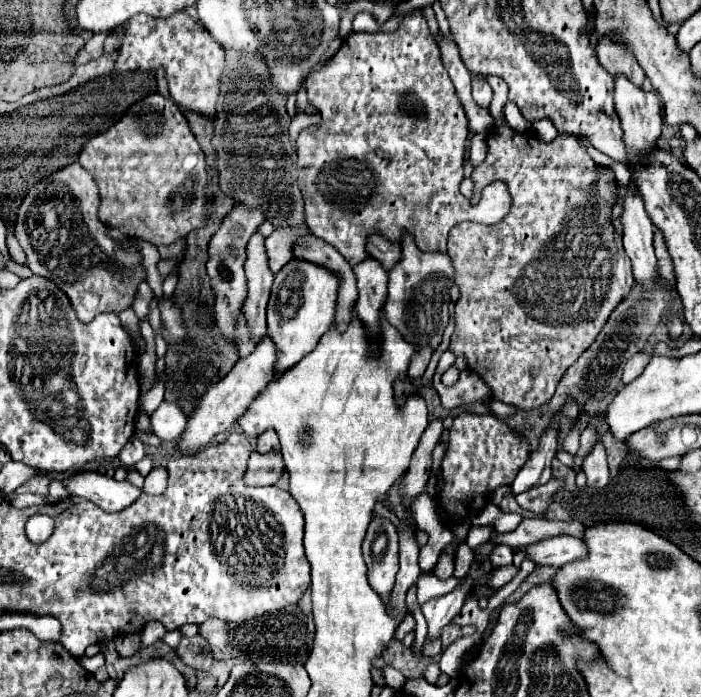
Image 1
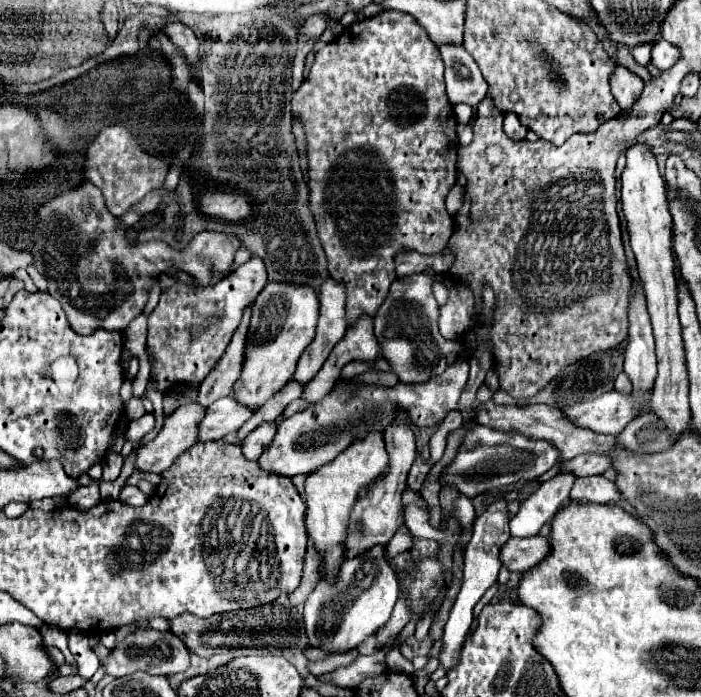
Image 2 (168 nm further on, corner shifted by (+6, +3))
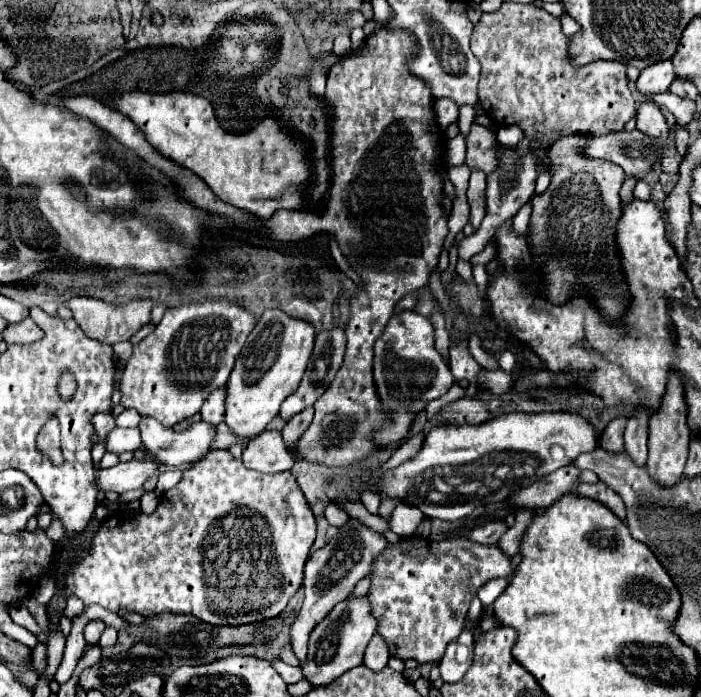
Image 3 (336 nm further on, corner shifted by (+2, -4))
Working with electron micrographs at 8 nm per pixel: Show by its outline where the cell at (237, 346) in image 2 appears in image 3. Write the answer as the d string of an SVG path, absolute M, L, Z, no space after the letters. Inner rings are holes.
M220 387L220 389L212 391L212 395L208 395L200 413L202 413L204 421L218 425L224 421L224 409L226 409L226 387Z

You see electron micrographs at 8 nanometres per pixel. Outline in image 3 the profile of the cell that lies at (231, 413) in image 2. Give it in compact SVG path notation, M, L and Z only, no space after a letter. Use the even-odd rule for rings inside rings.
M144 415L140 419L140 431L148 453L154 453L156 459L160 459L164 465L178 467L182 463L194 463L208 455L218 427L206 421L198 421L188 429L176 433L174 429L168 429L156 419Z

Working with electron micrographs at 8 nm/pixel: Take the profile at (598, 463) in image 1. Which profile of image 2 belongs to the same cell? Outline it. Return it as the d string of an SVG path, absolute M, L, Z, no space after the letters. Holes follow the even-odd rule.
M586 476L586 478L576 478L570 498L608 504L608 502L618 502L620 492L616 484L612 480L606 480L604 476Z

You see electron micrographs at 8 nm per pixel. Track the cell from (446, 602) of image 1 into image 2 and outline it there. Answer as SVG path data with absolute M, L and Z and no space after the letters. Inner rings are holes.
M558 474L552 480L544 482L530 498L526 498L520 504L518 514L510 520L510 534L512 536L536 536L538 530L548 520L552 520L560 504L568 500L572 484L574 484L572 474Z

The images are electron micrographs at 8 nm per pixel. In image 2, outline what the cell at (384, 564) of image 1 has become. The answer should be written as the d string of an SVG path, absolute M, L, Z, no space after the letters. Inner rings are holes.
M384 546L370 548L358 558L342 564L336 584L318 582L304 606L304 630L310 648L324 652L350 652L356 650L368 636L384 626L398 600L398 578L392 566L384 560Z

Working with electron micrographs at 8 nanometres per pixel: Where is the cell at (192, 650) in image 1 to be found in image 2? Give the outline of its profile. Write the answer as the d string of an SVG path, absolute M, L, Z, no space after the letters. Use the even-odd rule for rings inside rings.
M138 626L102 660L102 666L104 666L104 674L114 678L128 676L138 670L168 676L174 672L182 672L190 666L190 652L184 646L184 642L176 638L172 632L156 632L156 630L148 630L148 626Z

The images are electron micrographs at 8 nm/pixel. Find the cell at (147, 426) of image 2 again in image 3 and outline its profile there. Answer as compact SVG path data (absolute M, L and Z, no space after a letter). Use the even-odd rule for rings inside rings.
M114 429L108 435L106 441L106 449L114 451L114 453L126 453L126 451L136 451L142 445L142 437L140 437L140 429Z

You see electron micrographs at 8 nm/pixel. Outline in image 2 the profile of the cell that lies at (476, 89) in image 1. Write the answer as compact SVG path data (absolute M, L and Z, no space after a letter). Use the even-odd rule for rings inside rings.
M438 46L438 52L444 62L444 80L450 104L456 106L464 102L476 108L484 100L488 84L472 56L464 46Z

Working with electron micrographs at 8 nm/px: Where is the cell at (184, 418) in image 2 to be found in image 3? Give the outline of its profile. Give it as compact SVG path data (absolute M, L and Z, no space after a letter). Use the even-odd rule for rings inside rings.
M146 453L144 459L130 459L118 463L116 467L102 469L96 475L96 485L102 491L116 491L116 493L140 489L160 467L162 463L154 455Z

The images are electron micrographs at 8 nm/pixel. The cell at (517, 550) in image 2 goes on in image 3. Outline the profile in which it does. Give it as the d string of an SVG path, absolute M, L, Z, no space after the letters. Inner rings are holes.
M406 537L400 543L390 543L388 551L376 559L372 567L372 587L370 587L370 603L372 615L378 619L378 633L386 639L390 647L390 655L402 659L416 659L418 663L438 661L444 655L446 643L456 639L464 627L464 615L468 611L470 599L476 595L478 587L488 579L514 575L512 559L496 545L480 545L468 539L444 539L438 543L426 541L422 537Z

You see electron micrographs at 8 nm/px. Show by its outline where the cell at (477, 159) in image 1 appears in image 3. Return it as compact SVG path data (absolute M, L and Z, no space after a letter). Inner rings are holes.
M462 107L460 109L460 133L462 133L462 137L468 135L470 125L474 121L474 115L476 115L476 109L474 107Z

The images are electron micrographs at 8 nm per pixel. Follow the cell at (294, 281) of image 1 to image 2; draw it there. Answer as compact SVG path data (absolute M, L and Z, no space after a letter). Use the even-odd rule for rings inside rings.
M270 282L264 286L252 304L252 318L244 346L244 368L232 388L238 404L258 410L270 396L292 380L300 354L314 340L318 306L318 296L312 288L298 288L280 282Z

